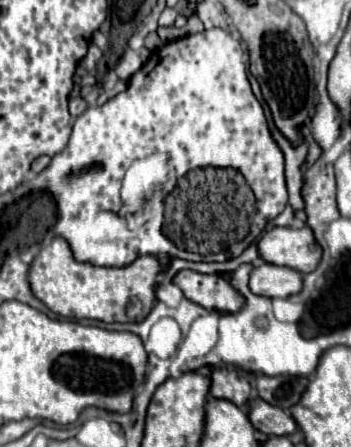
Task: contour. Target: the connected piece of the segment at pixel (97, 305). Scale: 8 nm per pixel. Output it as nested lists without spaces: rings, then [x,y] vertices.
[[[54,237],[34,257],[28,273],[28,285],[32,295],[40,299],[50,311],[70,319],[96,319],[104,323],[142,321],[154,305],[156,275],[160,273],[160,261],[150,255],[142,255],[124,267],[96,267],[90,263],[78,263],[72,257],[68,243],[62,237]]]

